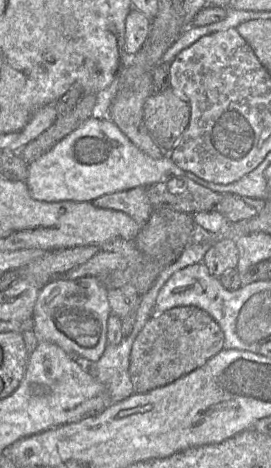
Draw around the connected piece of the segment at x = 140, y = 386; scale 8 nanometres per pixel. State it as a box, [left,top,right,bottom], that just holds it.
[129,306,224,393]

